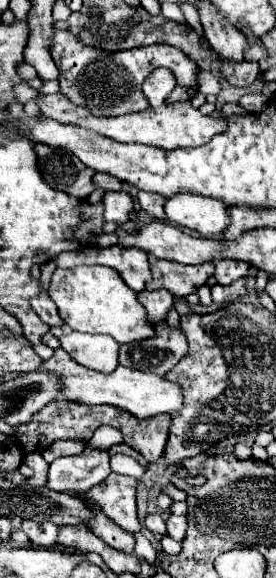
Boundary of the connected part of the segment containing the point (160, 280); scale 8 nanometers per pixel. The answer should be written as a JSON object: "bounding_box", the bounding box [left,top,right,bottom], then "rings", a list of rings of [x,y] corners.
{"bounding_box":[147,255,215,297],"rings":[[[149,255],[149,263],[151,263],[153,281],[147,283],[147,289],[149,291],[167,289],[175,297],[187,297],[195,293],[215,273],[213,263],[203,263],[193,267],[193,265],[167,261],[167,259],[157,259],[153,255]]]}

